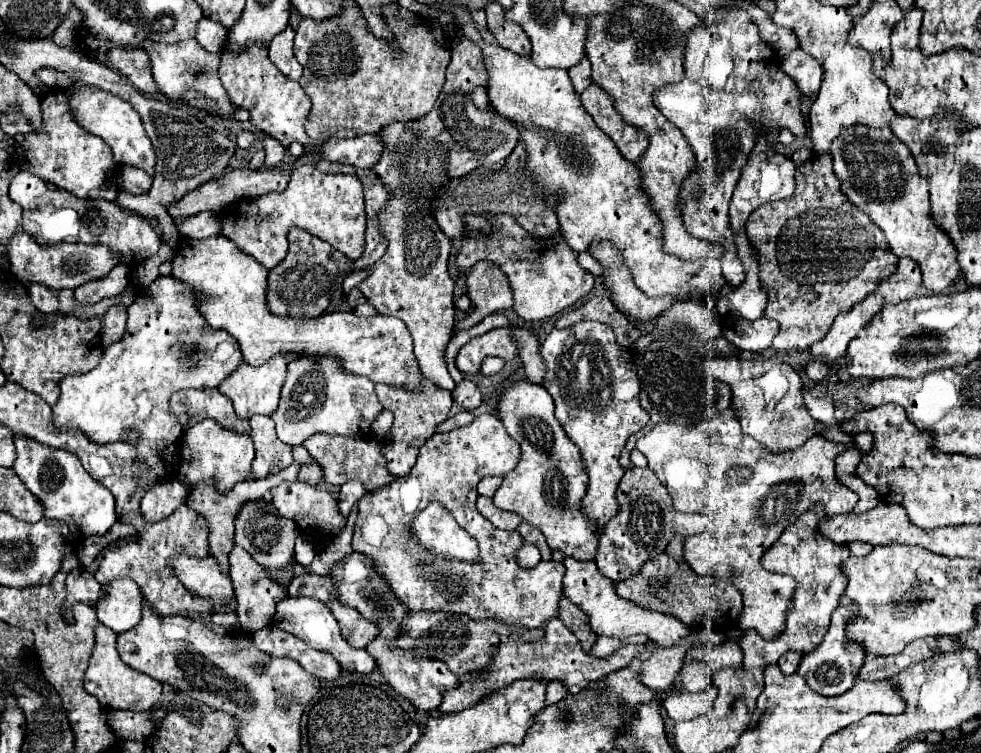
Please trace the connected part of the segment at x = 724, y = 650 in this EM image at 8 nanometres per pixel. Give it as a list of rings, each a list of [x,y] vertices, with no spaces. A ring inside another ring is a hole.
[[[722,642],[716,646],[690,648],[690,654],[686,656],[686,660],[692,660],[694,656],[698,656],[698,660],[706,662],[712,672],[718,672],[724,666],[740,668],[740,664],[742,664],[742,650],[740,650],[740,646],[736,646],[736,642]]]

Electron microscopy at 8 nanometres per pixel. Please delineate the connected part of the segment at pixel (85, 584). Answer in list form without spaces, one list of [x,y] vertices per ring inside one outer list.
[[[82,566],[76,568],[74,572],[70,572],[70,576],[66,578],[66,590],[68,592],[66,592],[66,598],[60,608],[60,616],[64,618],[66,624],[74,624],[74,614],[72,614],[74,604],[82,602],[88,606],[96,606],[100,600],[100,584]]]

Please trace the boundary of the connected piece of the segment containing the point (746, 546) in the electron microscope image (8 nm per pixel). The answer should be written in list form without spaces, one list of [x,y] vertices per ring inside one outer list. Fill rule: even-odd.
[[[732,408],[700,426],[656,424],[652,432],[638,438],[636,448],[648,458],[648,468],[666,484],[678,512],[706,514],[716,522],[716,532],[722,538],[711,534],[713,542],[697,542],[698,535],[685,539],[684,556],[692,570],[708,576],[716,564],[732,566],[734,578],[726,580],[744,596],[744,612],[738,626],[744,630],[754,628],[768,640],[776,638],[792,604],[794,580],[766,572],[760,566],[760,558],[780,538],[784,528],[810,508],[822,506],[828,516],[854,510],[858,494],[842,486],[834,474],[834,456],[842,448],[824,436],[814,436],[802,448],[772,456],[762,444],[742,434]]]

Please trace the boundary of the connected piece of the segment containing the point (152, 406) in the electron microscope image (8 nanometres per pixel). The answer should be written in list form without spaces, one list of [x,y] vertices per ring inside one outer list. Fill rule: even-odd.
[[[170,276],[154,280],[154,284],[150,284],[126,312],[126,334],[122,340],[104,346],[100,364],[92,372],[70,374],[60,380],[60,398],[52,406],[52,422],[58,430],[68,430],[70,426],[80,428],[80,432],[96,444],[126,442],[124,432],[128,432],[128,426],[136,426],[138,440],[134,442],[134,448],[138,452],[136,462],[140,466],[136,484],[150,490],[172,474],[174,444],[178,442],[178,436],[182,436],[182,428],[178,428],[176,422],[166,422],[170,394],[182,389],[218,387],[226,376],[230,376],[230,372],[234,372],[234,368],[238,368],[242,352],[238,342],[226,330],[214,330],[206,324],[202,314],[196,312],[194,292],[190,292],[190,288],[182,288],[182,284]]]

